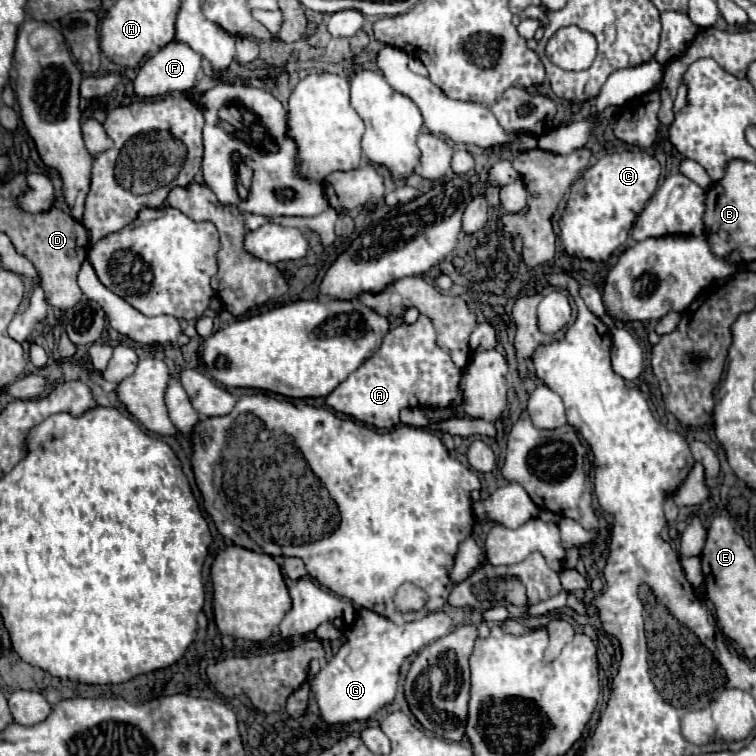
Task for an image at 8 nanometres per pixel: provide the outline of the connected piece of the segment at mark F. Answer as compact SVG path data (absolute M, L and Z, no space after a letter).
M170 42L150 56L134 78L134 92L142 98L166 96L176 90L188 90L196 84L202 56L184 42Z

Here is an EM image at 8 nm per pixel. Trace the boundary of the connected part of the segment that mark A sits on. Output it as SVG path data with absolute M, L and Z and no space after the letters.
M420 316L414 326L398 326L390 330L370 360L352 372L330 396L326 404L346 416L352 416L366 426L394 428L402 408L436 408L458 404L460 376L450 356L434 344L434 326L426 316Z

